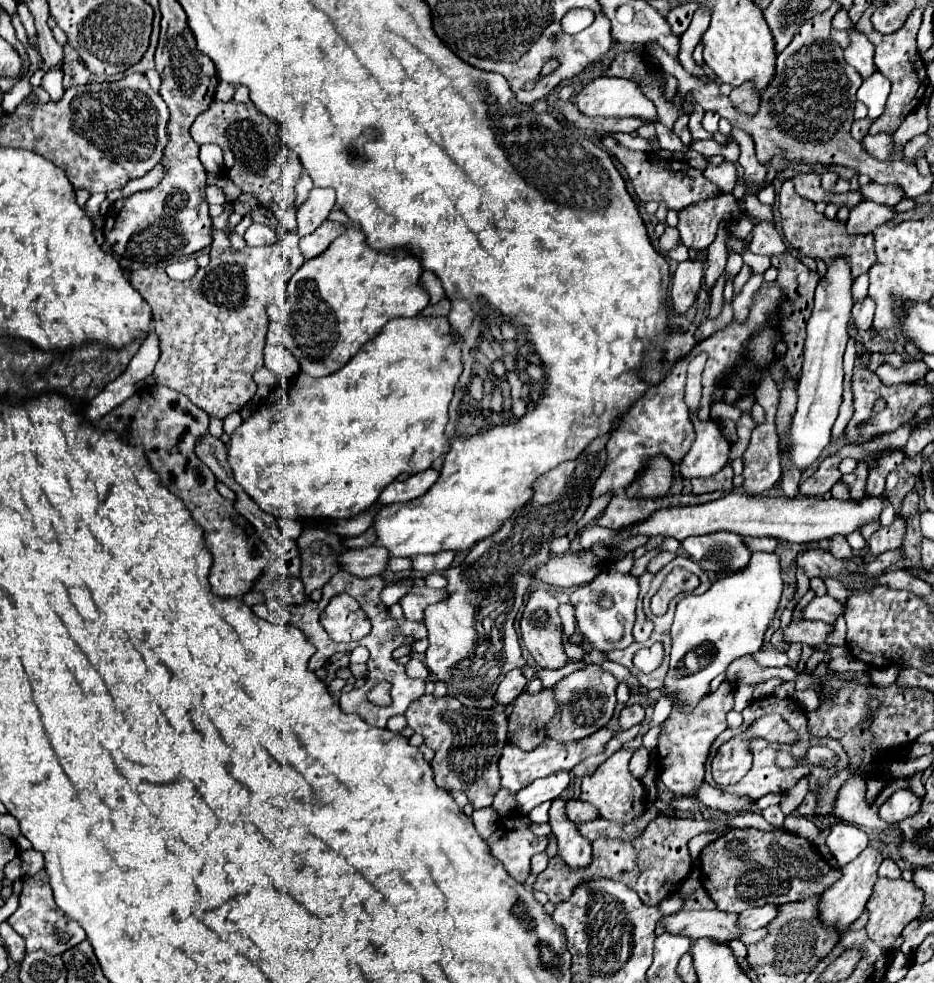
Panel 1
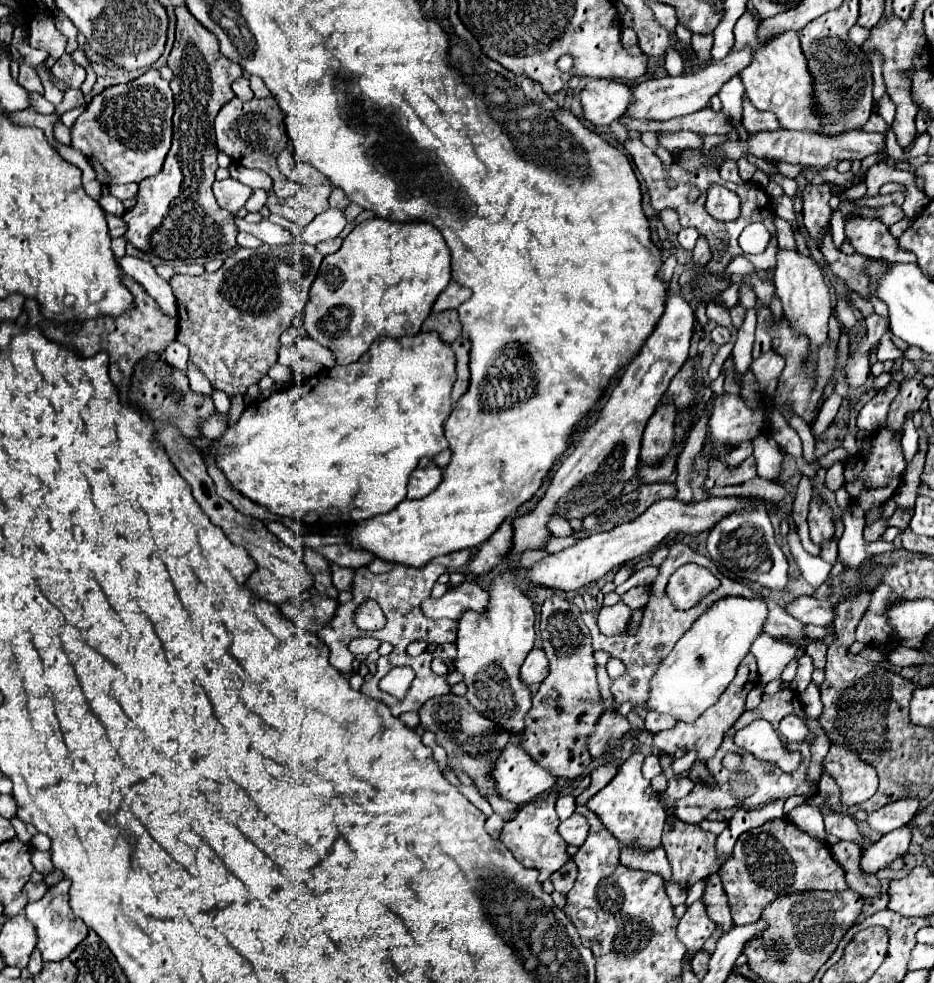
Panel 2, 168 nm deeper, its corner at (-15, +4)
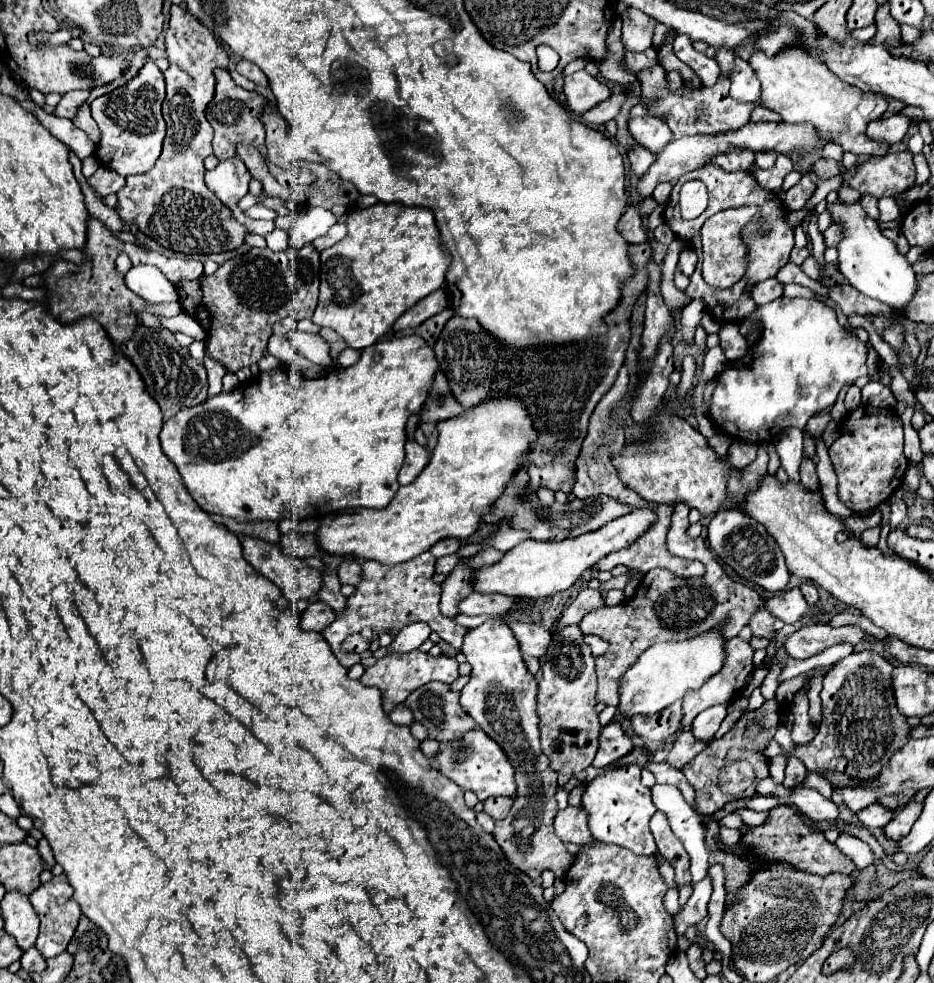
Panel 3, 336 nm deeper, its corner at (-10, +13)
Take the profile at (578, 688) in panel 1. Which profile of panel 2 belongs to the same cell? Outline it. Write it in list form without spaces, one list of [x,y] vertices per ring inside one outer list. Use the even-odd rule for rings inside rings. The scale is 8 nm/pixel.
[[[616,710],[604,712],[600,716],[600,722],[596,724],[596,732],[588,740],[588,748],[592,758],[604,758],[608,746],[622,746],[624,734],[628,734],[632,726],[624,716],[620,716]]]

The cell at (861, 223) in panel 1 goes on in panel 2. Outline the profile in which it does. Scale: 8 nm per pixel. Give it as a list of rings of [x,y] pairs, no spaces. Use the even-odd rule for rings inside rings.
[[[860,216],[846,218],[844,232],[846,240],[858,254],[864,254],[868,258],[886,258],[890,262],[916,262],[916,256],[912,252],[900,250],[900,246],[896,246],[896,238],[880,220]]]

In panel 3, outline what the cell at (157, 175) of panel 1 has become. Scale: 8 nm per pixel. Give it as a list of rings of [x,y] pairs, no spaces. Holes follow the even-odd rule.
[[[99,167],[97,173],[93,177],[89,177],[87,181],[103,197],[111,195],[111,193],[117,193],[125,185],[125,179],[121,175],[115,175],[115,173],[111,173],[109,169],[103,169],[103,167]]]

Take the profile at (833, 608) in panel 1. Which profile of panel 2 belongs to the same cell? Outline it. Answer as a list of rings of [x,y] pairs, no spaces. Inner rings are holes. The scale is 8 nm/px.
[[[798,596],[794,598],[786,608],[788,614],[792,614],[802,624],[816,624],[816,626],[828,626],[834,618],[834,608],[828,600],[814,598],[814,596]]]

